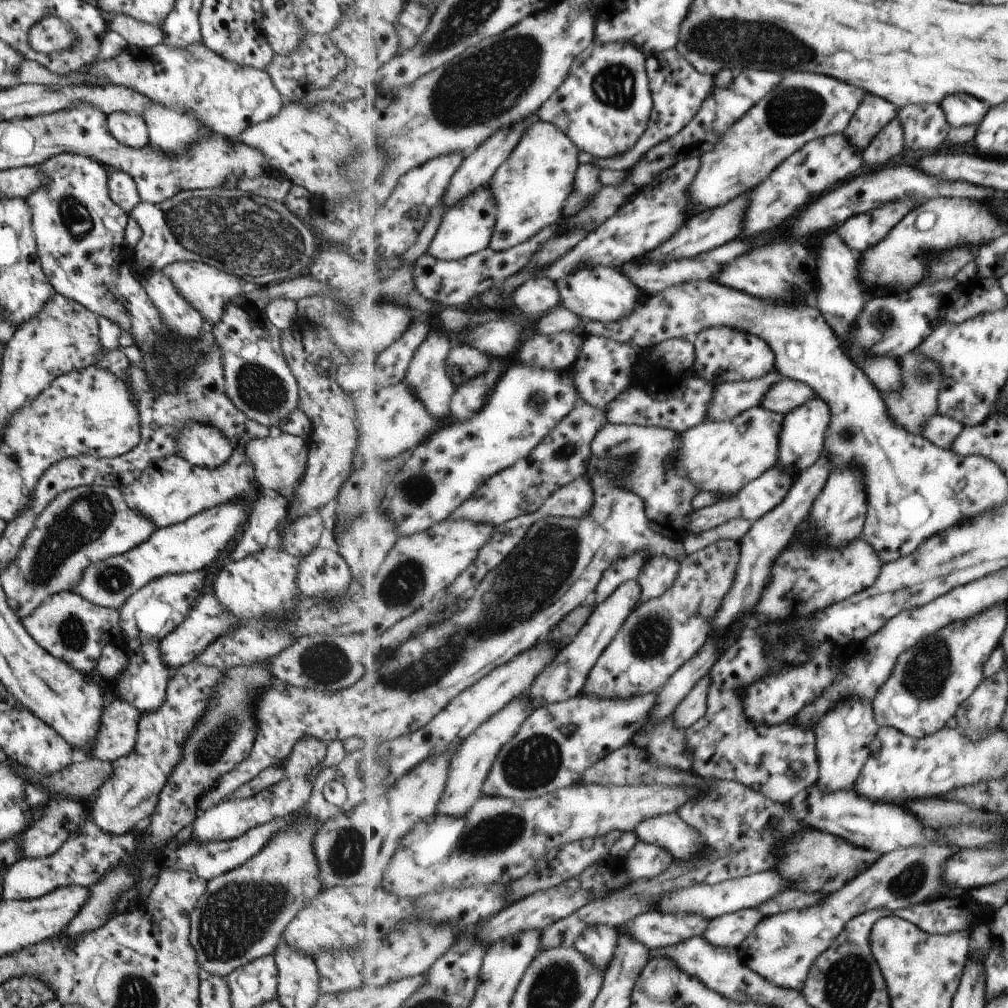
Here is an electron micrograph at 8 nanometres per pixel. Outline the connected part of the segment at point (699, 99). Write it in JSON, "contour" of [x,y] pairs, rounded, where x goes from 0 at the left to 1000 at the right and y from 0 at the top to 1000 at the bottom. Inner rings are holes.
{"contour":[[[665,49],[661,53],[650,54],[642,58],[641,66],[649,100],[649,109],[643,129],[638,131],[638,135],[632,139],[632,144],[627,149],[606,158],[590,156],[584,151],[575,149],[574,161],[576,164],[589,162],[596,168],[626,170],[643,154],[644,149],[651,148],[653,144],[675,133],[688,120],[688,117],[690,117],[710,87],[710,79],[707,74],[690,69],[690,66],[687,65],[683,59],[672,50]]]}

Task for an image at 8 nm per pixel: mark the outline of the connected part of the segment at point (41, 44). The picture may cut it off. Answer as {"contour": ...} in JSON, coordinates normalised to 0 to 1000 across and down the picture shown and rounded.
{"contour":[[[51,15],[44,17],[29,28],[27,41],[32,50],[49,55],[70,49],[75,45],[71,31],[68,31],[67,27]]]}

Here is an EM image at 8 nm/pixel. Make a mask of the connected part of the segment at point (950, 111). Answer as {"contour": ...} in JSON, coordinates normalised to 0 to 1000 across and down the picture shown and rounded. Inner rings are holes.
{"contour":[[[957,93],[941,95],[934,103],[944,126],[955,126],[959,123],[971,125],[979,113],[979,107],[973,99],[957,95]]]}

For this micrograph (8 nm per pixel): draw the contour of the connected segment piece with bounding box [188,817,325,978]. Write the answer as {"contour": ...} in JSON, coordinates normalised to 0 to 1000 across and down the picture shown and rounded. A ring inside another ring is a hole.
{"contour":[[[303,811],[302,814],[295,814],[294,818],[287,818],[286,822],[274,826],[247,854],[204,874],[202,885],[187,910],[187,935],[193,942],[198,968],[206,966],[224,970],[245,954],[270,947],[285,917],[300,900],[310,896],[310,892],[322,883],[315,873],[315,860],[310,843],[313,823],[310,812]]]}

